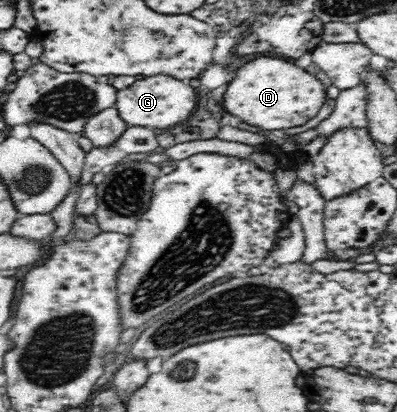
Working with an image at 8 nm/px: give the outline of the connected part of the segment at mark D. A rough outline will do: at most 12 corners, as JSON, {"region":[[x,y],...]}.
{"region":[[279,58],[237,70],[221,106],[261,131],[301,126],[327,99]]}

